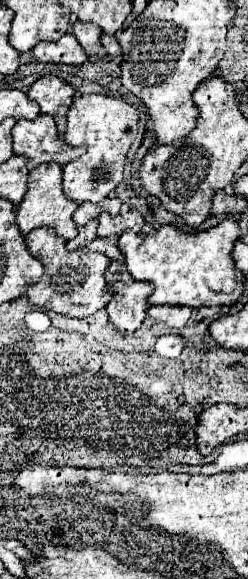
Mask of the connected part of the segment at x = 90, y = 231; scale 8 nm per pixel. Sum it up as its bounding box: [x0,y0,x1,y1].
[68,220,98,248]

